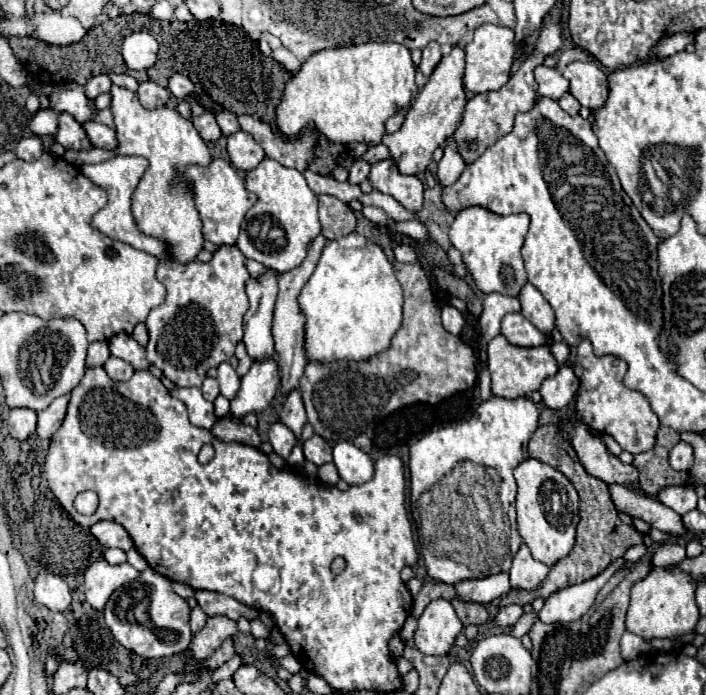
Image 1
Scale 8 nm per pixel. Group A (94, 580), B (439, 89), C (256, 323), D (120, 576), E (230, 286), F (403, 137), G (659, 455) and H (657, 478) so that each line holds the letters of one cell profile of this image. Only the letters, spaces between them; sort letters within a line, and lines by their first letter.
A D
B F
C
E
G H

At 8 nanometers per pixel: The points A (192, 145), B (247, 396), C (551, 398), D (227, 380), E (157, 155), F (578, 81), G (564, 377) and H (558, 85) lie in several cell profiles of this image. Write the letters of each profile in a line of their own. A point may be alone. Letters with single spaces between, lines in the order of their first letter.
A E
B
C G
D
F
H

